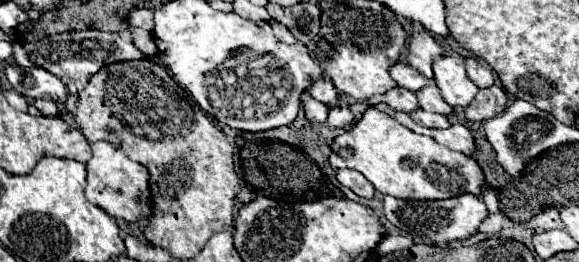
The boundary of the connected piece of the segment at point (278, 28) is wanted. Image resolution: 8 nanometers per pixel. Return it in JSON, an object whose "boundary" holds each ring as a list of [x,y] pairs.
{"boundary":[[[270,20],[270,26],[274,28],[274,36],[276,36],[280,42],[284,42],[284,44],[294,44],[294,42],[296,42],[296,38],[290,34],[290,30],[288,30],[286,26],[282,26],[280,22]]]}

